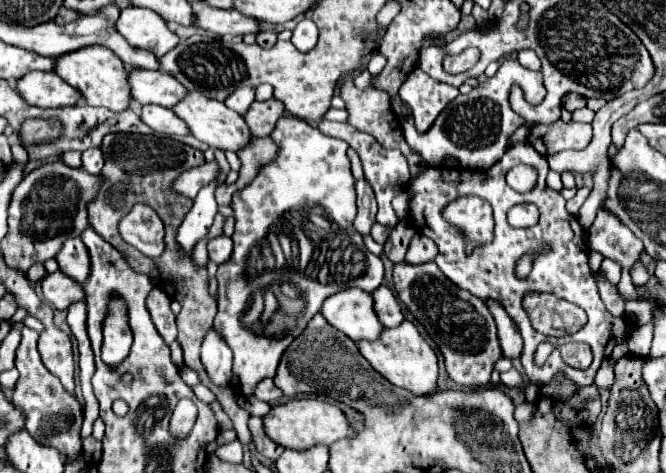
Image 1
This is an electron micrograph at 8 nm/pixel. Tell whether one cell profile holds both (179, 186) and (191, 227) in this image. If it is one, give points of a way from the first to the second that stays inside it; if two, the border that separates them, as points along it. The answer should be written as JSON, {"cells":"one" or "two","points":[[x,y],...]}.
{"cells":"two","points":[[193,200],[204,187],[210,185],[210,183],[212,183],[212,181],[214,181],[216,177],[218,177],[219,175]]}

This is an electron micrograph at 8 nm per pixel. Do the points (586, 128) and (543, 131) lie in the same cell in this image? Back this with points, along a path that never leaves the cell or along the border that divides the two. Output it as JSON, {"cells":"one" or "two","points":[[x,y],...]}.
{"cells":"one","points":[[543,130]]}

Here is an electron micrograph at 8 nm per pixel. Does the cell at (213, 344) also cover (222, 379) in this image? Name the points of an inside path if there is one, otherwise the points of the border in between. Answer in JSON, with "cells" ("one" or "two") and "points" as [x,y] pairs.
{"cells":"one","points":[[214,375]]}

